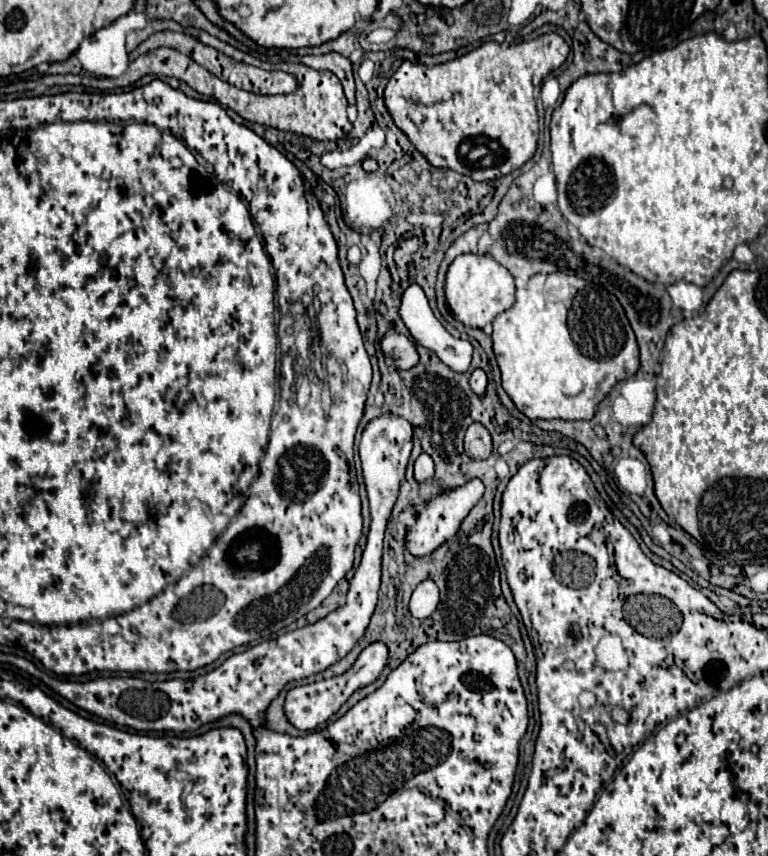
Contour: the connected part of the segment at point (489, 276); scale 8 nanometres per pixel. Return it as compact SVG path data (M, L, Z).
M461 254L453 260L447 270L445 280L445 296L455 320L463 322L471 328L483 328L493 322L495 316L509 310L515 302L515 282L507 268L495 262L491 256L479 254Z

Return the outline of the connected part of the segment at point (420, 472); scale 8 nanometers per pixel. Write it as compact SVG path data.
M423 454L423 456L419 456L417 460L415 460L415 478L417 480L429 480L431 476L433 476L433 472L435 472L435 466L433 466L433 460L431 460L431 456L427 456L427 454Z

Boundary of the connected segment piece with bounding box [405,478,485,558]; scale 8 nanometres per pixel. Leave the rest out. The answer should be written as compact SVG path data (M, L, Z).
M473 478L459 488L445 490L445 492L433 496L423 508L419 508L417 516L415 516L415 524L411 528L407 528L407 534L405 534L405 548L409 550L409 554L421 558L421 556L435 552L439 546L443 546L447 540L451 540L459 532L459 526L467 518L471 508L481 500L483 490L485 490L483 482Z

